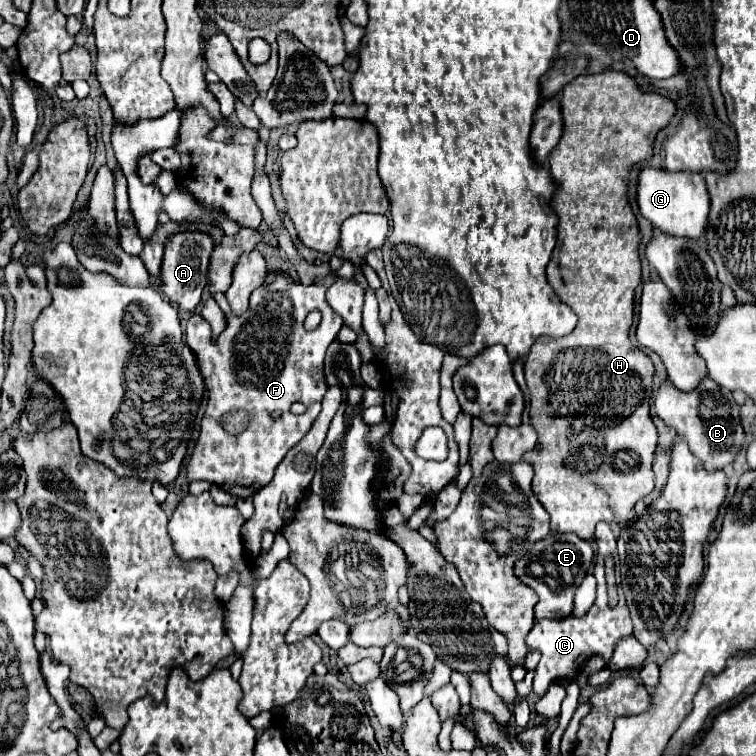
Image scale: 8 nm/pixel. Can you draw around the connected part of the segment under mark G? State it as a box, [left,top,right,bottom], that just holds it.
[637,167,709,239]

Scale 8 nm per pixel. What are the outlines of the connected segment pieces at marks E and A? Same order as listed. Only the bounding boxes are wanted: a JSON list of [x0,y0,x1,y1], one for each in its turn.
[[515,533,593,619],[161,231,213,313]]

